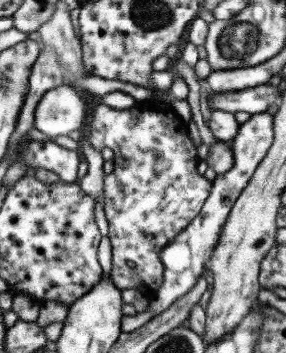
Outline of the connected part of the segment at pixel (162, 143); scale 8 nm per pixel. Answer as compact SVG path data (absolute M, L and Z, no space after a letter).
M136 100L133 106L124 110L99 103L94 109L88 134L91 145L97 151L109 147L115 153L113 171L104 177L104 211L112 245L111 281L119 290L134 289L146 297L151 297L157 293L164 281L160 251L201 211L210 194L212 181L197 171L200 159L196 145L189 135L188 126L173 112L170 103L165 101Z

